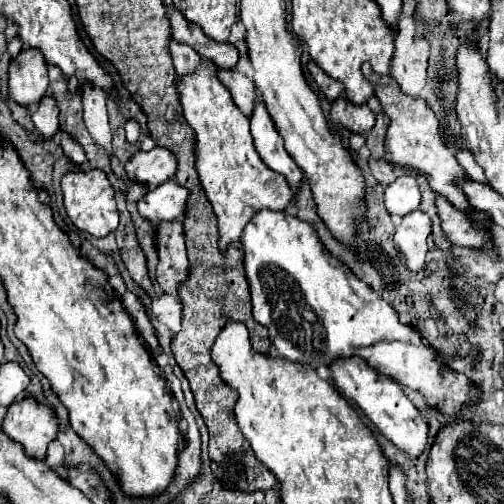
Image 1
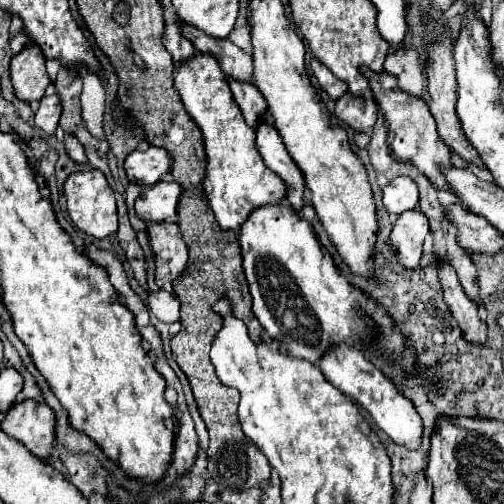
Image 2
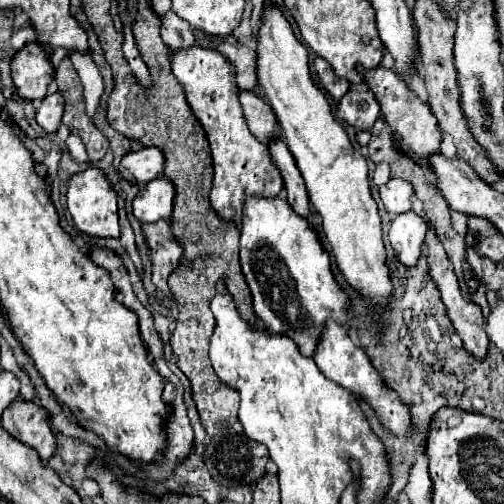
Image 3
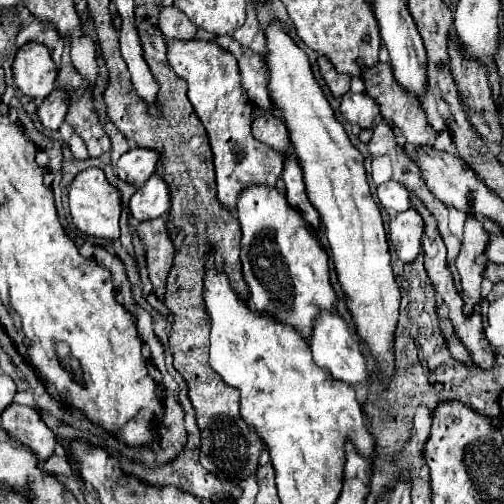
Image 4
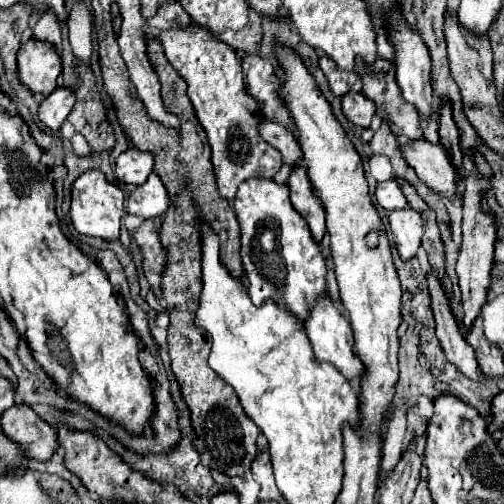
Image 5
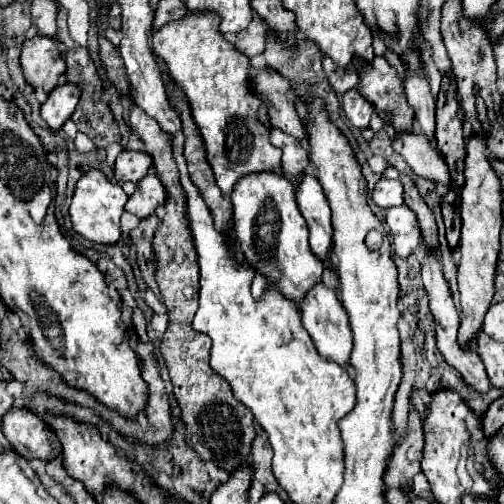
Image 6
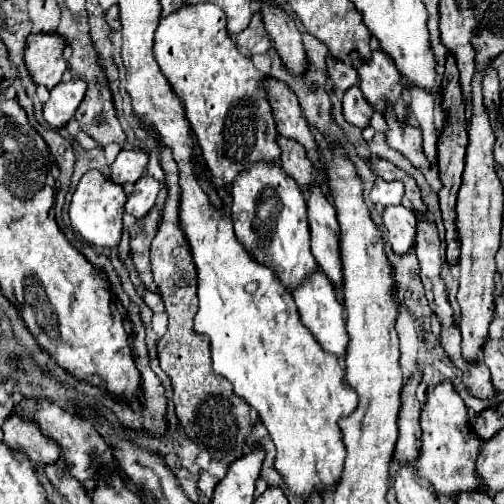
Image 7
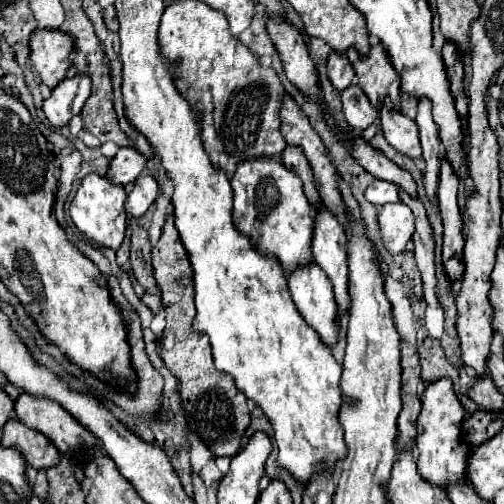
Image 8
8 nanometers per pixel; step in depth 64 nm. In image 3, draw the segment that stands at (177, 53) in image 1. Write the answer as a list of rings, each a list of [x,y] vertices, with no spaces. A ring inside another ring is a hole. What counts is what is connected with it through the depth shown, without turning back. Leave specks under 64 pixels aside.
[[[166,12],[162,16],[162,40],[164,44],[170,48],[170,52],[176,52],[176,50],[186,50],[190,46],[196,44],[194,40],[194,28],[182,20],[176,12]]]

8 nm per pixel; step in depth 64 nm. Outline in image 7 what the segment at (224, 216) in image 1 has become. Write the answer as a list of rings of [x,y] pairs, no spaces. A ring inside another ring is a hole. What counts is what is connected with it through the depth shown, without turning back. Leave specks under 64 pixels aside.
[[[186,4],[182,10],[162,18],[154,36],[154,58],[184,102],[186,118],[218,188],[228,188],[240,172],[256,162],[278,164],[278,130],[260,82],[266,74],[258,72],[250,56],[238,52],[228,38],[226,16],[218,6]]]

